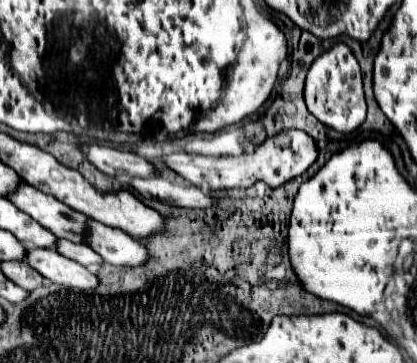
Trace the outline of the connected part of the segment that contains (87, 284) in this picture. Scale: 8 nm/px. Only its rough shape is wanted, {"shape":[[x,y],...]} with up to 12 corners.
{"shape":[[31,249],[27,261],[74,293],[99,287],[99,277],[55,249]]}

